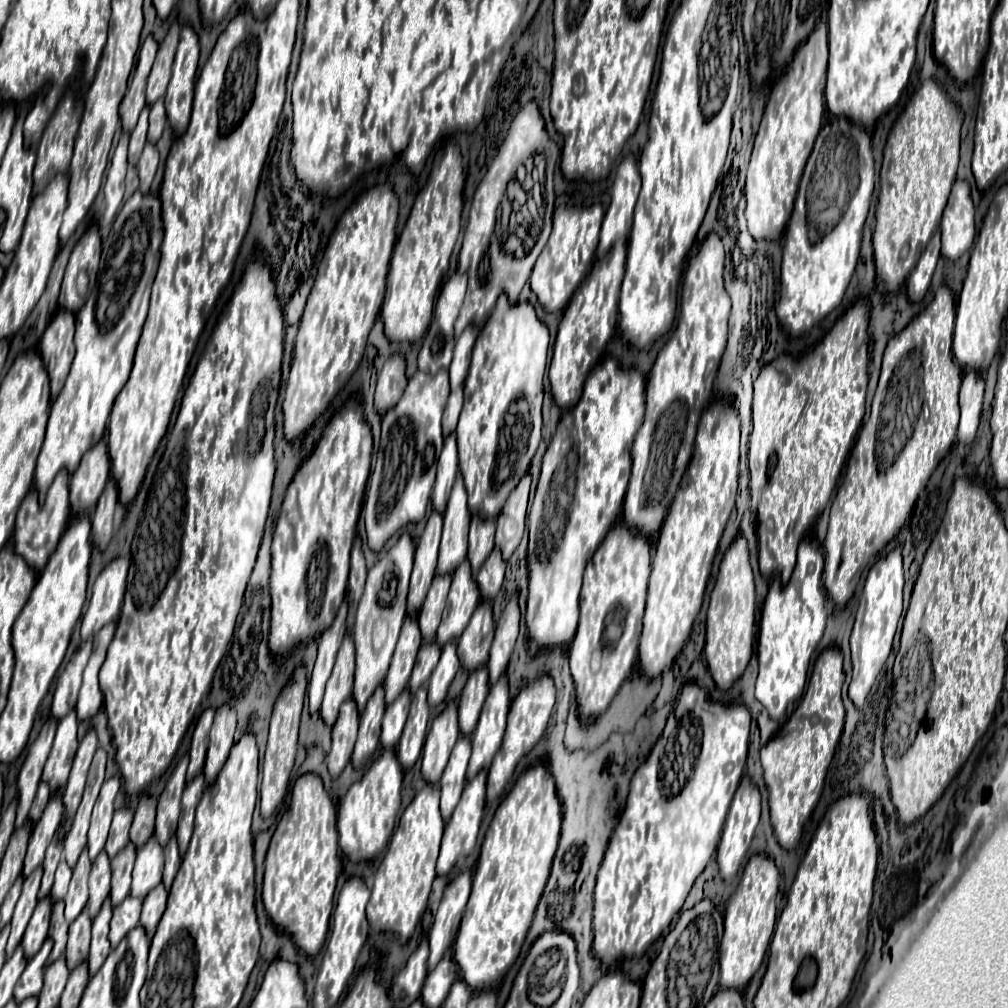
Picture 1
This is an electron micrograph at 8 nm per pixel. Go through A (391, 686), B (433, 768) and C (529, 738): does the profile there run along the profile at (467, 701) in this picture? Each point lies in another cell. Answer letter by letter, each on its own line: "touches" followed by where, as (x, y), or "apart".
A: apart
B: touches (457, 718)
C: apart

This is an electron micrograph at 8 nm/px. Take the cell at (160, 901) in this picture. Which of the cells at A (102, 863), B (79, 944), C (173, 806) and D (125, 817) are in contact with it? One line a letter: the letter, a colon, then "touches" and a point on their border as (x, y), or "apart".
A: apart
B: apart
C: apart
D: apart

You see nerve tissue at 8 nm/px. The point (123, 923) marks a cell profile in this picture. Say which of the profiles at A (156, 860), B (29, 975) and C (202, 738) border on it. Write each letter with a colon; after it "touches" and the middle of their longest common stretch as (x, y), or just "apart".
A: touches (136, 896)
B: apart
C: apart

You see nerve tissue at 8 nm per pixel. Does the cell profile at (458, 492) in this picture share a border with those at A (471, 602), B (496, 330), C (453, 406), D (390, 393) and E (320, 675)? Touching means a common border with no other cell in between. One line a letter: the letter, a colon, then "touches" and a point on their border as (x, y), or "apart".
A: touches (458, 566)
B: touches (466, 492)
C: apart
D: apart
E: apart

